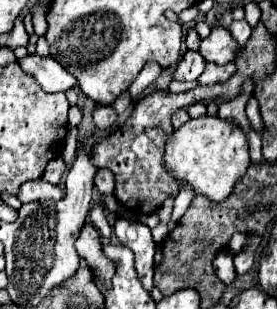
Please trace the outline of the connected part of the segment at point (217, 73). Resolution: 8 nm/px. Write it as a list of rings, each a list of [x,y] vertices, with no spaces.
[[[227,62],[223,66],[217,66],[217,64],[207,64],[203,74],[199,76],[199,84],[207,86],[207,84],[219,84],[219,82],[225,82],[227,78],[231,78],[235,74],[235,62]]]

